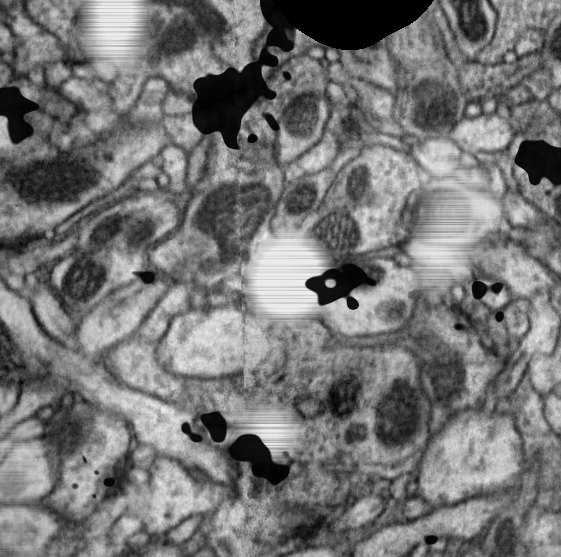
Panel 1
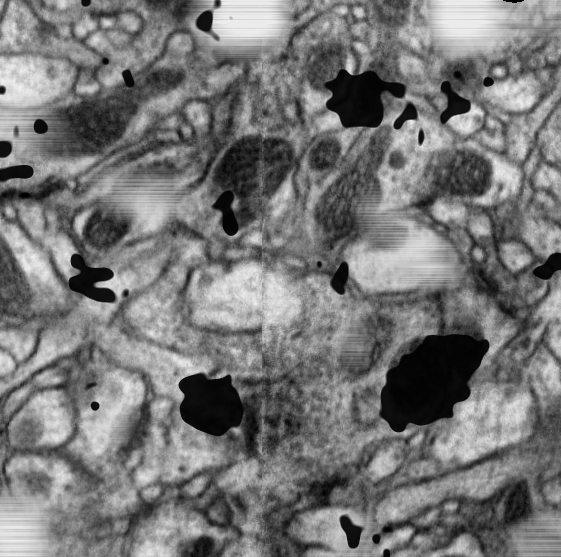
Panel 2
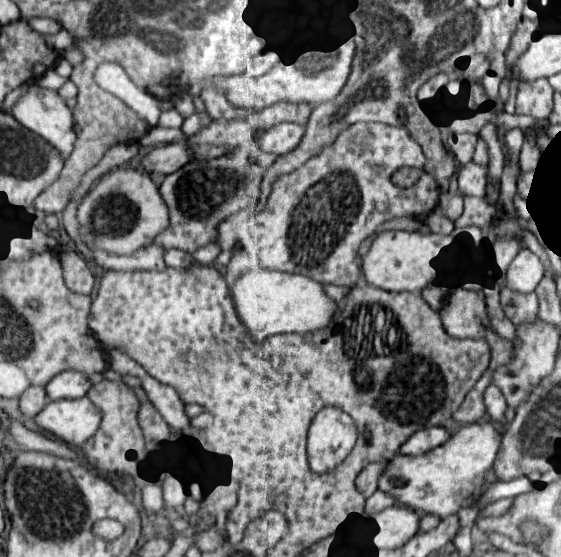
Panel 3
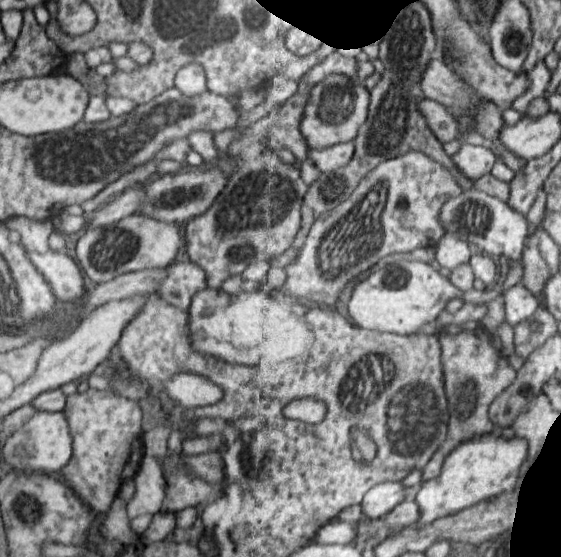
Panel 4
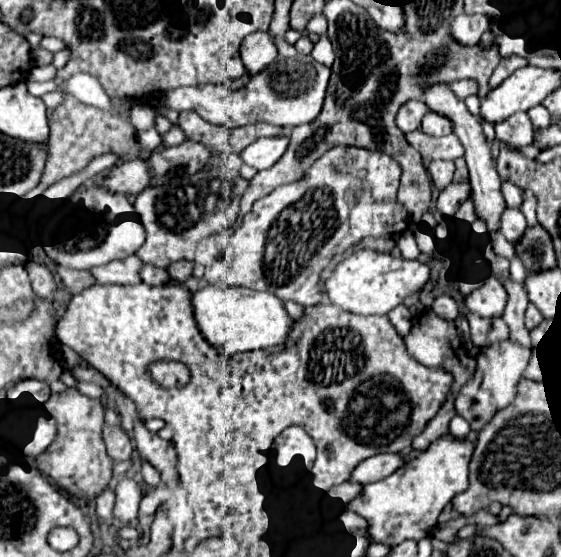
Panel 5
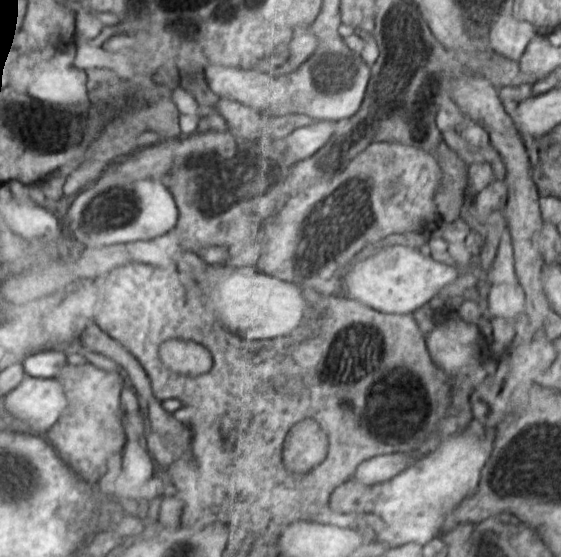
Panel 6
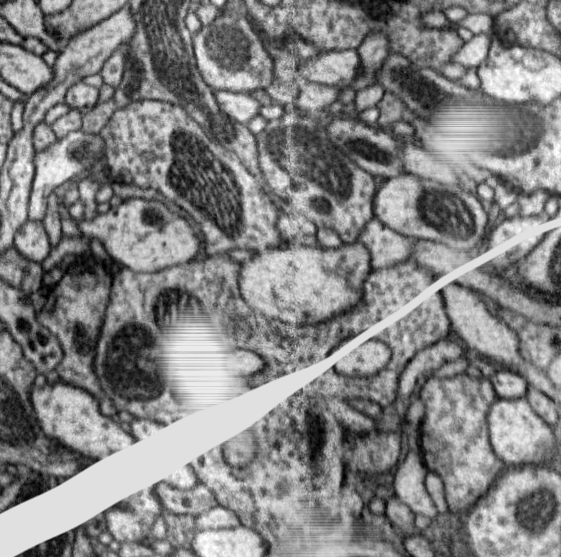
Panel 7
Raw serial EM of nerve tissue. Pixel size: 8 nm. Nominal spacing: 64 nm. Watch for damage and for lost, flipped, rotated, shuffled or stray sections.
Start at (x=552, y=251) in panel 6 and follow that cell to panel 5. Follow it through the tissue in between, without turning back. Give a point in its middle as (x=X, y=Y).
(x=513, y=224)

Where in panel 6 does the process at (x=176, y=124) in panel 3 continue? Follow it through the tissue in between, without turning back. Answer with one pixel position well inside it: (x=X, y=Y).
(x=188, y=125)

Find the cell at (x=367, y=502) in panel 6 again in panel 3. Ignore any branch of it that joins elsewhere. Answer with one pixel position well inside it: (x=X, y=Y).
(x=367, y=481)

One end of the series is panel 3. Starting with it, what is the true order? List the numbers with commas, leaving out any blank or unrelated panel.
3, 5, 6, 7, 4, 2, 1

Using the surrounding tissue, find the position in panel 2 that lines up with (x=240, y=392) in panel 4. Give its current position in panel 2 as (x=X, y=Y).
(x=243, y=358)

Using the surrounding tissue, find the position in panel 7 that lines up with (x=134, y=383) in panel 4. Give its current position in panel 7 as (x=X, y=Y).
(x=426, y=358)

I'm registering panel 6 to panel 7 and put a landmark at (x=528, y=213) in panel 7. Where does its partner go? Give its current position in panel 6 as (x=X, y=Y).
(x=26, y=205)

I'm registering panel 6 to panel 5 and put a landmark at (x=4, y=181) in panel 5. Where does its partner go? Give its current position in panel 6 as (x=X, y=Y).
(x=40, y=151)

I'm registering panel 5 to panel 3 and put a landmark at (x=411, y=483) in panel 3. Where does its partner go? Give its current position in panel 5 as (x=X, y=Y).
(x=370, y=507)

